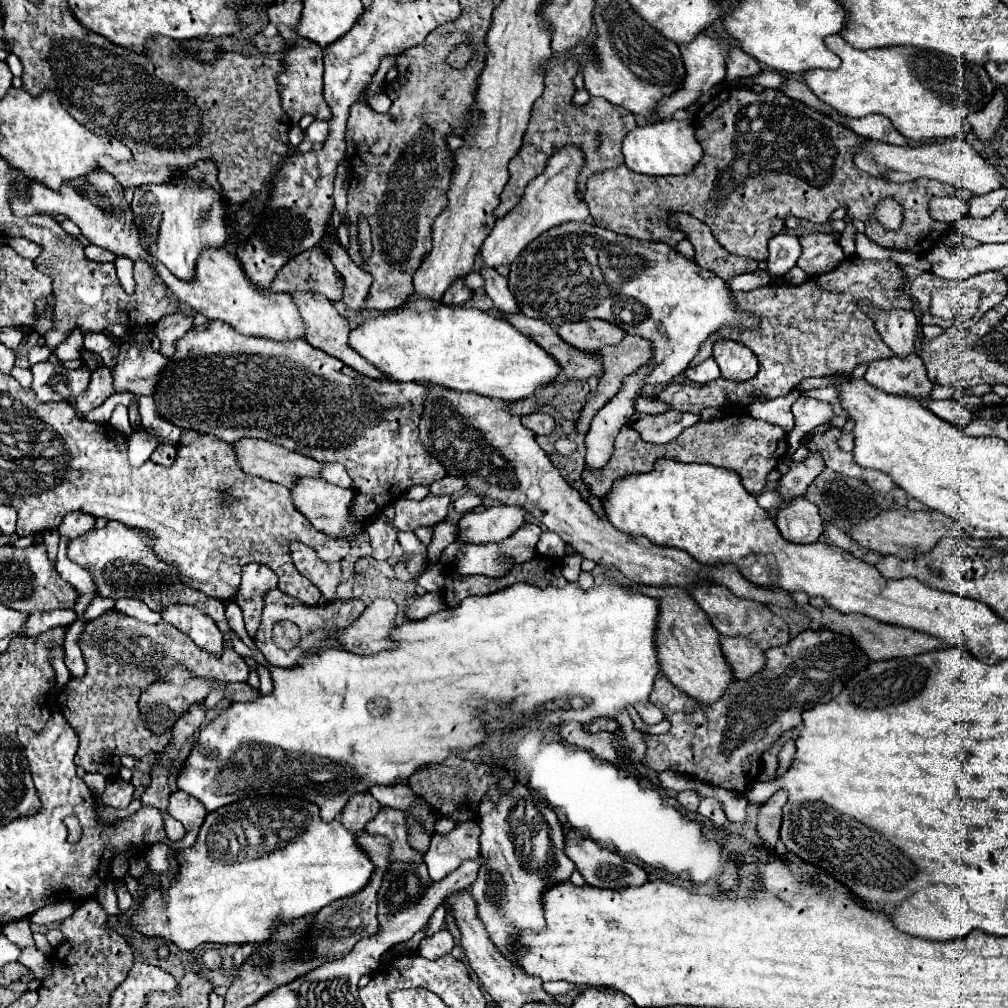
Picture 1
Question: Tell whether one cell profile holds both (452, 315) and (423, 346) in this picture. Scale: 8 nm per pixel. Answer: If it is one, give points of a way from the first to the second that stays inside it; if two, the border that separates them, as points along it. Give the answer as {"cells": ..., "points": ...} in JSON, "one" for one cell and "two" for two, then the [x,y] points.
{"cells":"one","points":[[439,331]]}

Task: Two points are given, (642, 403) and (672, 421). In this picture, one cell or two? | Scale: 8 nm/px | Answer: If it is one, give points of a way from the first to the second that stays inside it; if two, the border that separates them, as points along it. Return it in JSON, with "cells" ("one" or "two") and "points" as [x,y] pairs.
{"cells":"two","points":[[636,413],[642,415],[657,415],[668,412],[670,409]]}

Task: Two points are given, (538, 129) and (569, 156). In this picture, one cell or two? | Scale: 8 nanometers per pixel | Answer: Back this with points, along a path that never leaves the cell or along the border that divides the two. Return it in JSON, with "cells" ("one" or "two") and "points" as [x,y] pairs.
{"cells":"two","points":[[534,178],[543,173],[547,160],[557,150],[569,144],[576,144],[583,149],[586,158],[585,167],[578,177],[578,191],[580,195]]}

